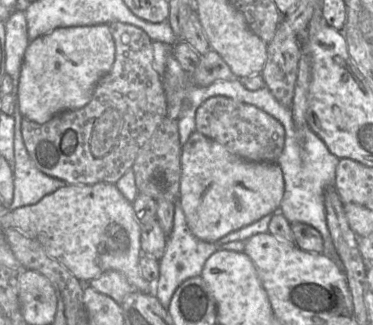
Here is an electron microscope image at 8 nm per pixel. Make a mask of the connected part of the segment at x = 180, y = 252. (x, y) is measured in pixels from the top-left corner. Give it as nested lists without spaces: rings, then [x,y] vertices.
[[[178,197],[175,201],[173,229],[167,237],[164,255],[159,260],[159,278],[153,285],[154,295],[164,308],[168,308],[175,290],[182,282],[201,275],[205,262],[218,248],[220,246],[217,244],[202,241],[192,234]]]

